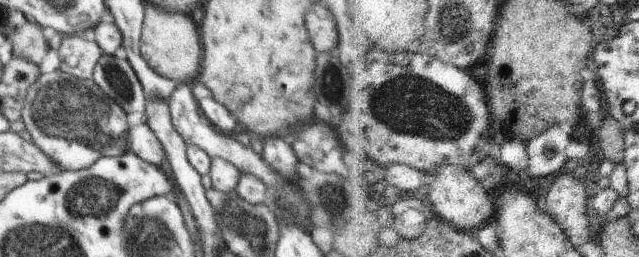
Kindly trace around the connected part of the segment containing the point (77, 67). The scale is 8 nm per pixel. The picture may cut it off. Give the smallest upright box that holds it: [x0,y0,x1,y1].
[58,35,102,80]

